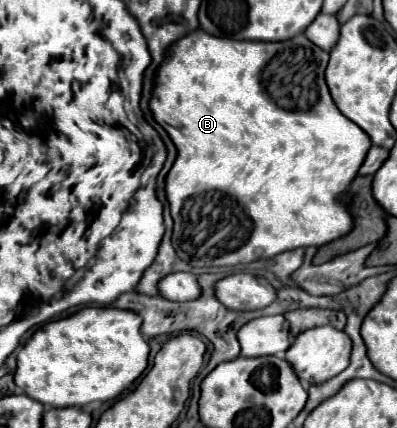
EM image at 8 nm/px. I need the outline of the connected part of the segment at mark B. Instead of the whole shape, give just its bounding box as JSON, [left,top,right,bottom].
[150,29,372,267]

